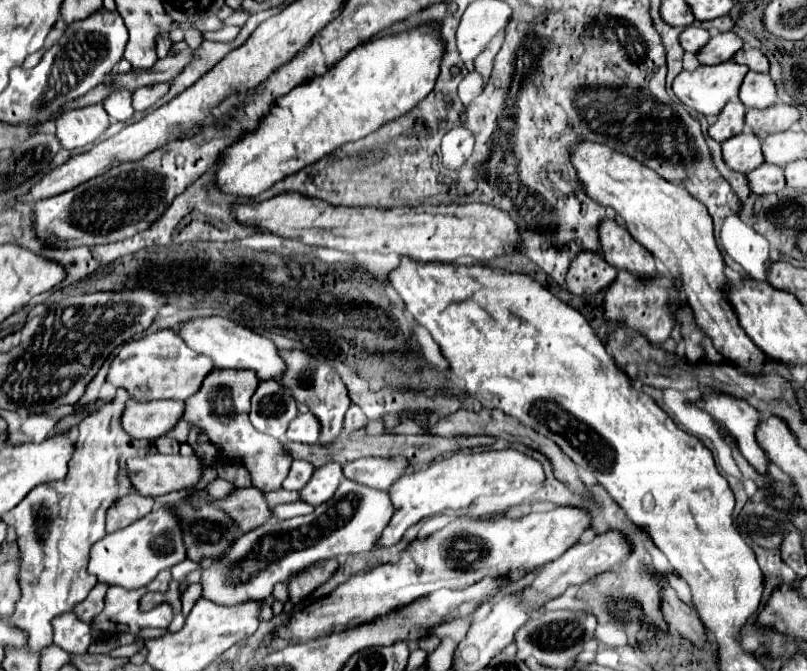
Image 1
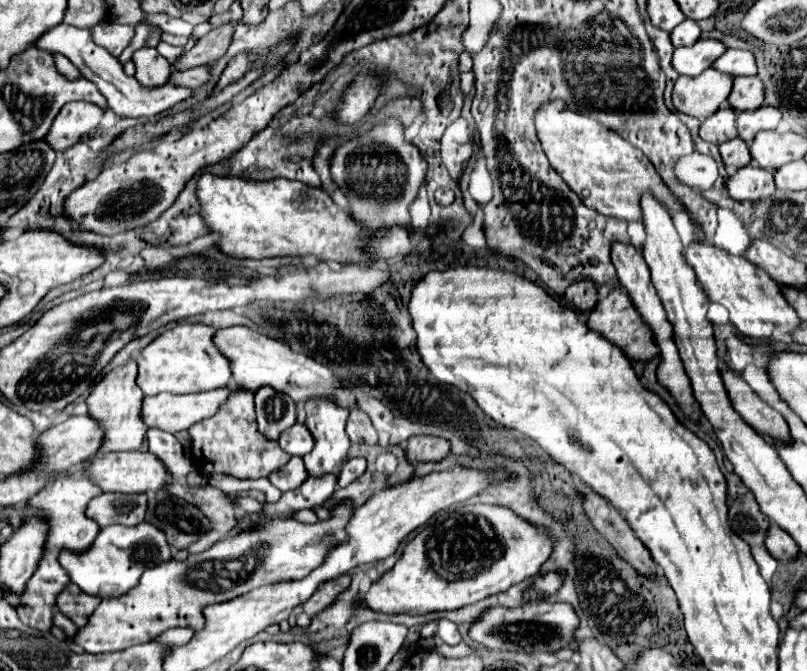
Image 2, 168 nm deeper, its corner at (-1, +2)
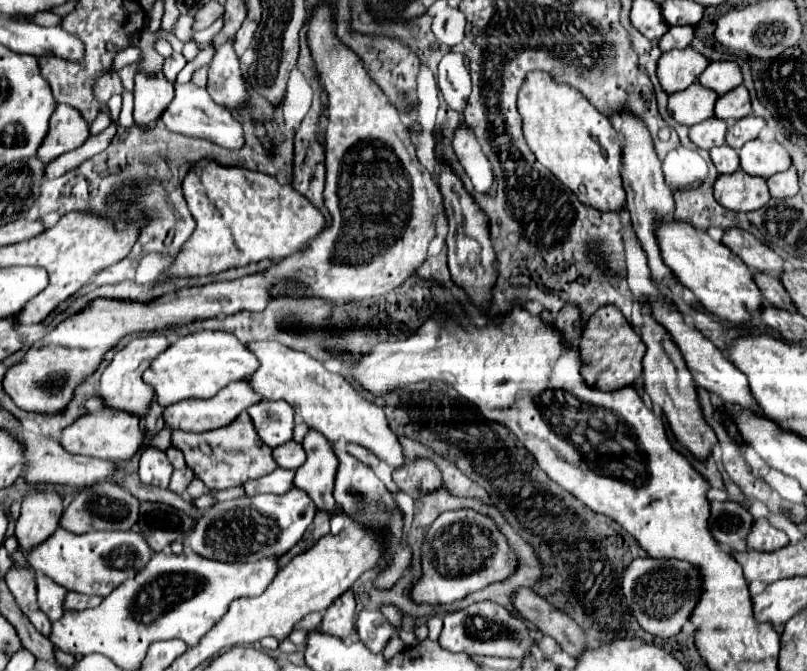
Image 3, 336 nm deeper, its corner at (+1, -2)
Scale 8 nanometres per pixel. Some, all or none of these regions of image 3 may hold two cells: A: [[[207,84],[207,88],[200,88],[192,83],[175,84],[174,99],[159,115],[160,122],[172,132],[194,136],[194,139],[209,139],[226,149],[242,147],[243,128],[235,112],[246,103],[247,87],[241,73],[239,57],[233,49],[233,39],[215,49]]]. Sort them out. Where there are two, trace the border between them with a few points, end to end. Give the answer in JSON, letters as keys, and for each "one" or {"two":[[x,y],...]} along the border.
{"A":{"two":[[207,88],[206,90],[215,101],[234,112]]}}

